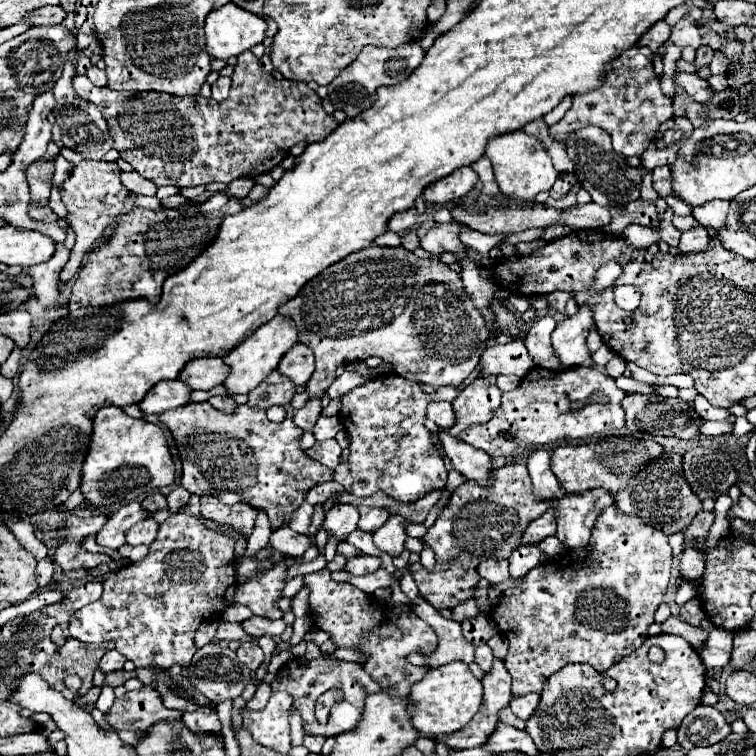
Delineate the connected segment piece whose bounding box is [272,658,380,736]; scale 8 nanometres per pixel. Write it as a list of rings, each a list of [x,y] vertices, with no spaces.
[[[296,658],[292,662],[286,662],[282,666],[282,670],[278,672],[278,676],[286,677],[282,677],[279,681],[276,678],[272,682],[272,690],[290,692],[292,698],[294,698],[294,708],[298,708],[300,714],[302,714],[304,730],[308,734],[322,734],[322,736],[330,736],[330,728],[320,726],[316,722],[315,702],[321,694],[334,688],[340,689],[342,692],[352,692],[352,704],[362,710],[366,696],[380,690],[380,686],[362,670],[360,664],[342,662],[342,660],[334,660],[334,658],[316,658],[316,660],[310,660],[310,662],[306,662],[304,658]]]

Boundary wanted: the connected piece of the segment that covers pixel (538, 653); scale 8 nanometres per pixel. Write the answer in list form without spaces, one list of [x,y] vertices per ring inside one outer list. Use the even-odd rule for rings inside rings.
[[[608,506],[598,516],[588,546],[568,550],[548,564],[536,566],[524,576],[520,586],[504,590],[490,618],[510,644],[504,664],[512,676],[512,696],[526,696],[528,692],[540,694],[544,680],[566,664],[588,662],[598,672],[606,672],[620,658],[634,652],[646,640],[646,630],[654,622],[654,612],[664,598],[670,580],[670,564],[668,536],[642,522],[642,518],[622,514],[614,506]]]

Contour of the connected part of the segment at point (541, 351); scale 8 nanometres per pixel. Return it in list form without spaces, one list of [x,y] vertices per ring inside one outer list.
[[[542,316],[528,324],[528,336],[524,344],[536,366],[560,368],[560,362],[556,360],[556,356],[552,356],[552,344],[550,344],[550,334],[554,328],[556,320],[552,316]]]

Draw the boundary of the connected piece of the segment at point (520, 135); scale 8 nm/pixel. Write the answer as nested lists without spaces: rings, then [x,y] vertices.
[[[522,130],[490,138],[488,144],[486,144],[486,156],[492,162],[494,176],[496,176],[496,182],[500,186],[500,192],[516,204],[532,202],[538,192],[548,192],[558,178],[558,172],[554,170],[552,160],[544,152],[538,138],[528,136]]]

